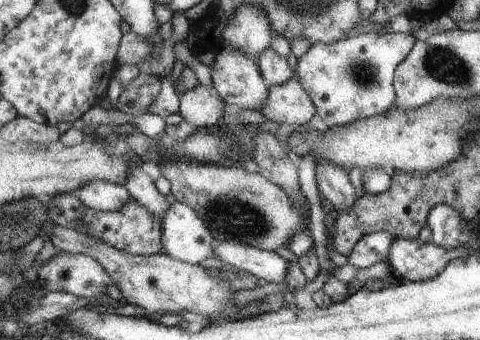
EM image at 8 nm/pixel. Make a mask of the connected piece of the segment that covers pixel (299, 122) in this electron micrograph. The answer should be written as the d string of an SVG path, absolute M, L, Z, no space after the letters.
M294 79L270 87L267 104L260 112L271 124L285 122L296 126L304 126L317 114L302 82Z

